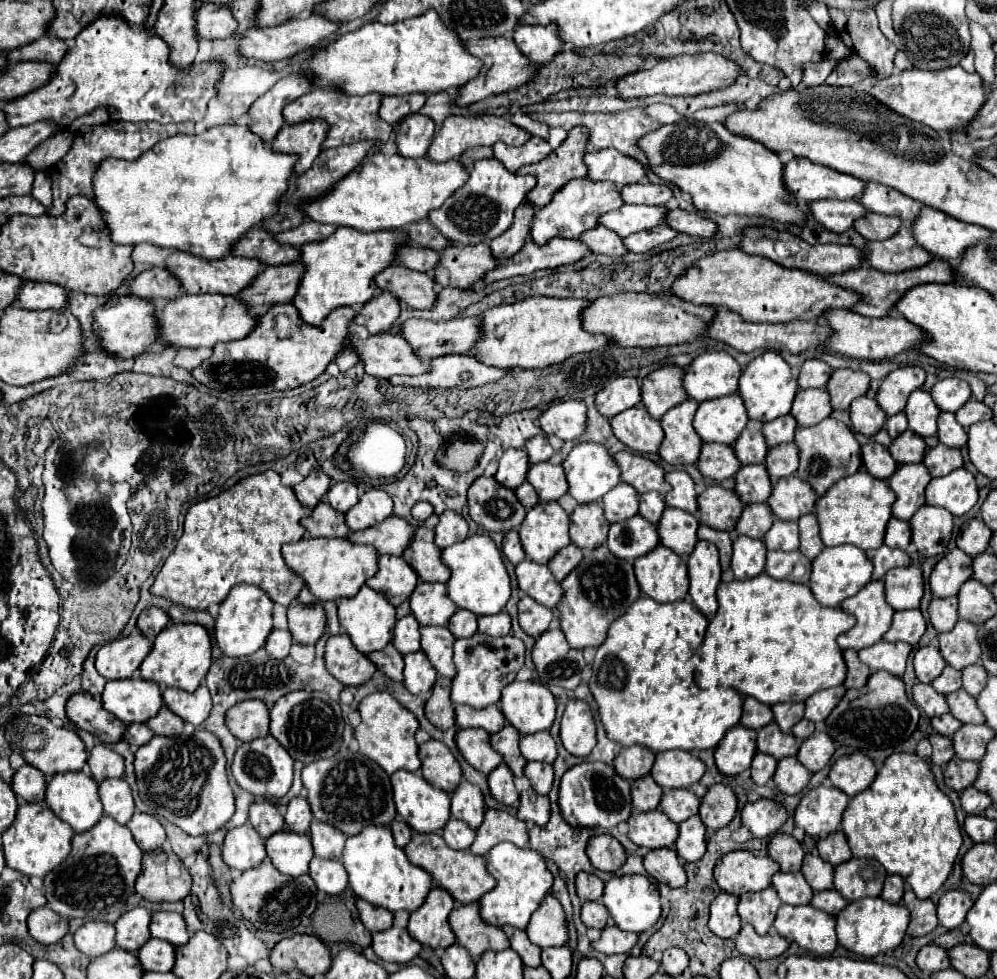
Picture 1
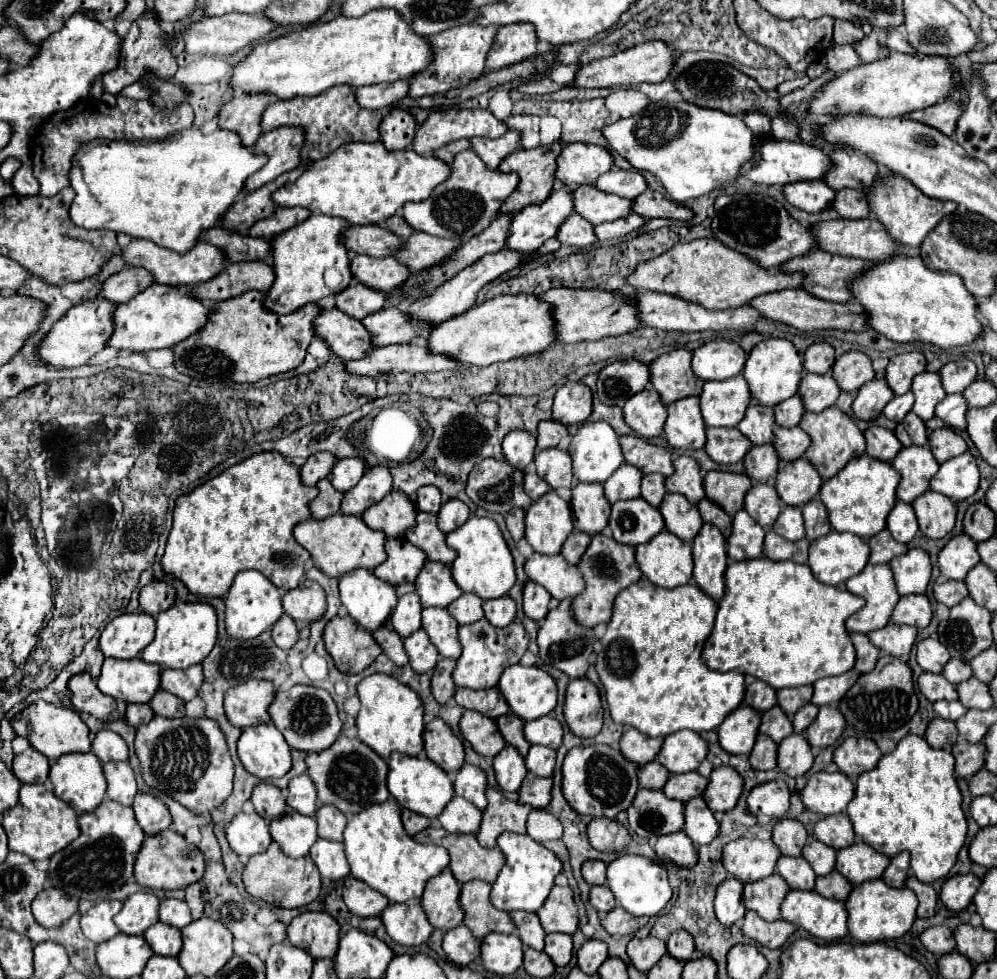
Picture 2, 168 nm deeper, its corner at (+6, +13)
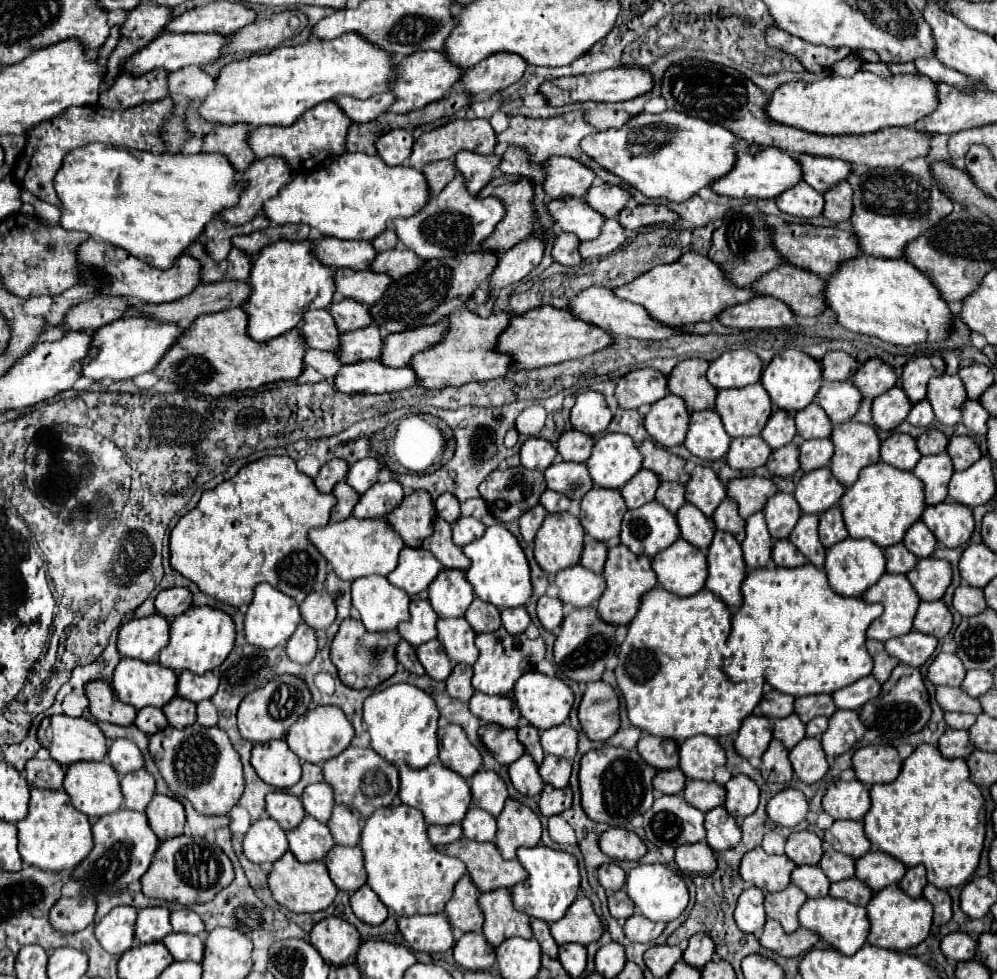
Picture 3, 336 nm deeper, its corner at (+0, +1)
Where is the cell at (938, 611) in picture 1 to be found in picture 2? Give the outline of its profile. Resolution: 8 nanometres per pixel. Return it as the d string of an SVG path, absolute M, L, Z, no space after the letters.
M941 580L935 584L935 598L941 604L947 604L949 608L959 604L963 598L969 596L967 584L963 580Z

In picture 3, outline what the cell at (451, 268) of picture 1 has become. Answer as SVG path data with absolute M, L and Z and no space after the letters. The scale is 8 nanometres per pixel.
M395 248L389 252L383 252L377 256L377 260L373 262L375 272L383 272L387 276L391 276L393 280L399 280L411 272L415 272L417 268L421 268L425 260L419 258L415 252L411 252L409 248Z

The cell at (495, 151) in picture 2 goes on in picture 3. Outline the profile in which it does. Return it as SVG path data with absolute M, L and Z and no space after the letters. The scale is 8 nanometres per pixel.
M463 150L455 156L455 166L465 176L467 188L473 194L479 194L481 188L493 180L499 164L501 164L501 156L497 154L479 154L479 152Z

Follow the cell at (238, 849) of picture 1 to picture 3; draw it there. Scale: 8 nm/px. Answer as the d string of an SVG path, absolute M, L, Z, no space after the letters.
M257 820L243 838L243 854L253 864L275 862L287 852L287 836L275 820Z

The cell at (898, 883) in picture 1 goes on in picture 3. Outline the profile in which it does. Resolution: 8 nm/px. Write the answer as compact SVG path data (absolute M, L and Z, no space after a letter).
M913 866L913 868L907 868L905 876L903 876L901 882L899 882L899 888L901 888L905 894L909 894L909 896L919 898L925 884L927 884L925 868L923 868L923 866Z

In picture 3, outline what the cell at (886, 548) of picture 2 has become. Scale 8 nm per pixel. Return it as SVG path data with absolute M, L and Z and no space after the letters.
M895 544L893 548L885 548L885 558L887 558L885 568L889 574L907 574L917 564L917 556L913 556L903 544Z

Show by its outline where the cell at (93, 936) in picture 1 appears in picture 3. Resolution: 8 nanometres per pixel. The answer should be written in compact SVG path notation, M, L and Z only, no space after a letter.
M131 906L113 908L99 924L95 924L95 938L109 954L123 954L133 946L137 910Z

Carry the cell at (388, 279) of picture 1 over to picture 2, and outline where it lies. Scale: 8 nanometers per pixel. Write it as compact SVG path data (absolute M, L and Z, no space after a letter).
M353 256L351 274L357 282L367 284L379 292L389 292L397 284L403 284L409 278L409 270L399 264L393 256L389 258L371 258L371 256Z

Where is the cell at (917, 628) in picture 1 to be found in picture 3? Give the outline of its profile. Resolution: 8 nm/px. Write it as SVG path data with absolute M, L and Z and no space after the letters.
M921 602L913 620L913 630L943 638L953 626L953 616L943 602Z

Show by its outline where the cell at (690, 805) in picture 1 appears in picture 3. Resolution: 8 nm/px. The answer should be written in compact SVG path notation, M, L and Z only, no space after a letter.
M687 780L683 790L685 802L701 812L709 812L715 806L725 802L725 788L717 782L701 782L701 780Z

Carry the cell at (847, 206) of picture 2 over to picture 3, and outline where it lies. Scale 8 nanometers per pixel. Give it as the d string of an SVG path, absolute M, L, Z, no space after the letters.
M847 182L837 184L833 192L825 192L823 216L827 216L833 222L847 222L851 214L853 214L853 190Z

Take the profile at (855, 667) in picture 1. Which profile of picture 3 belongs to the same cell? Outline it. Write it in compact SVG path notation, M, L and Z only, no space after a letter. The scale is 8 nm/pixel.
M867 640L867 652L873 658L873 672L871 672L871 676L883 684L889 678L891 670L899 664L899 660L893 660L893 656L889 656L885 652L883 644L875 642L875 640Z

